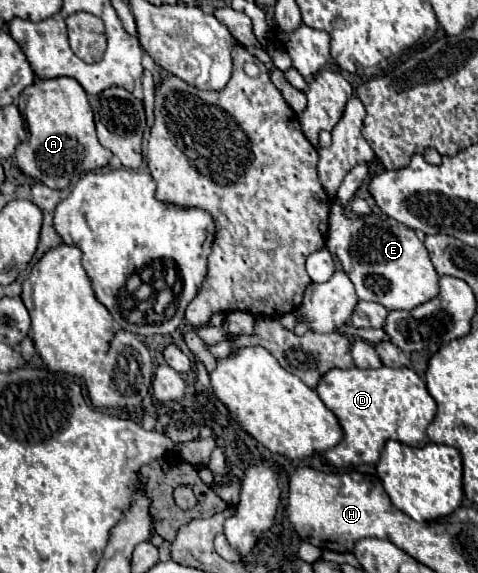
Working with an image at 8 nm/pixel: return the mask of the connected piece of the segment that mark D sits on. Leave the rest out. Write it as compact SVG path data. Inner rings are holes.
M331 368L317 386L317 394L325 406L339 418L345 438L331 450L323 452L321 458L337 468L375 464L379 460L383 444L393 438L407 446L425 446L429 442L427 426L435 416L437 402L427 392L425 382L411 368L389 368L377 370L359 368Z

